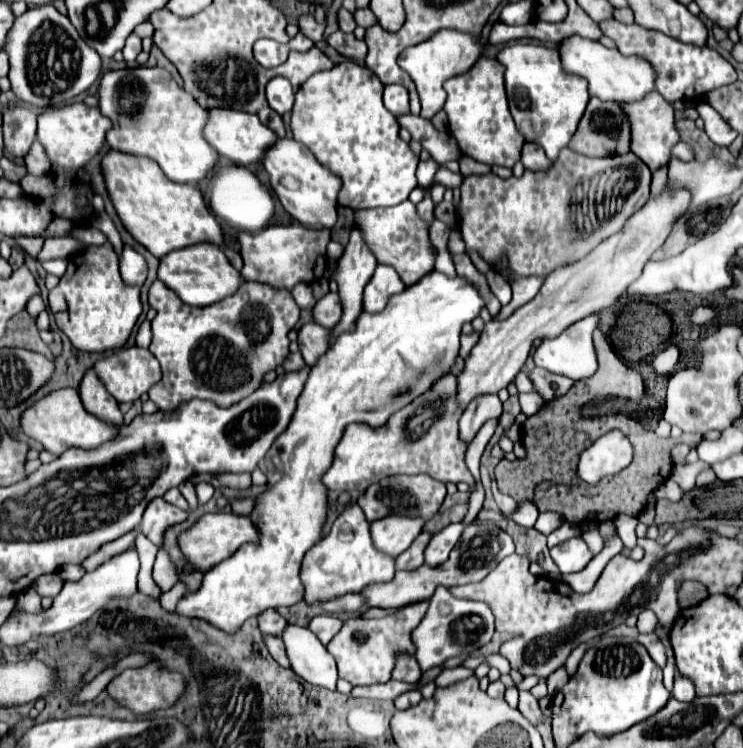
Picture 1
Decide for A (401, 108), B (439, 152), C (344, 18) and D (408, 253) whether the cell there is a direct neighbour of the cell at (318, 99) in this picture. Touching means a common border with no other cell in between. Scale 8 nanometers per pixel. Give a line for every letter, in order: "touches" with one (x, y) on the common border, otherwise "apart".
A: touches (385, 105)
B: touches (399, 133)
C: apart
D: touches (380, 206)

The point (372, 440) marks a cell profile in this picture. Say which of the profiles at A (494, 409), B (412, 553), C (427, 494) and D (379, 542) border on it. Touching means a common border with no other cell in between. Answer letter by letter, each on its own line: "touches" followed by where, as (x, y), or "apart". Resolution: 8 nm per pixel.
A: touches (458, 429)
B: apart
C: touches (406, 474)
D: apart

